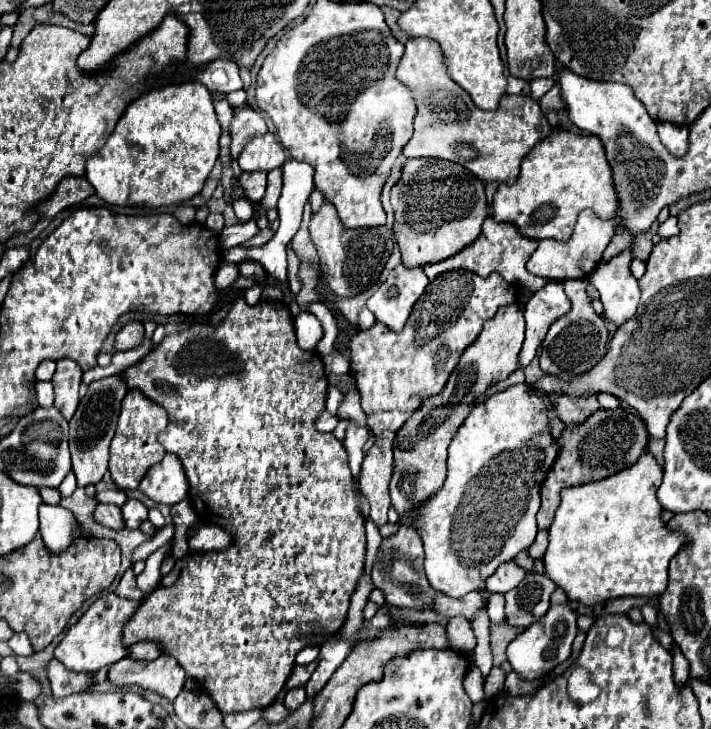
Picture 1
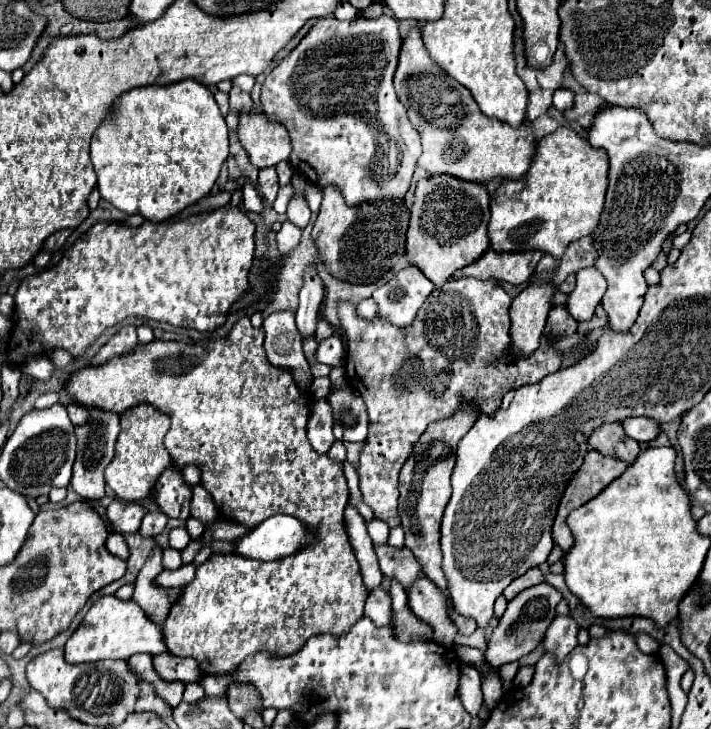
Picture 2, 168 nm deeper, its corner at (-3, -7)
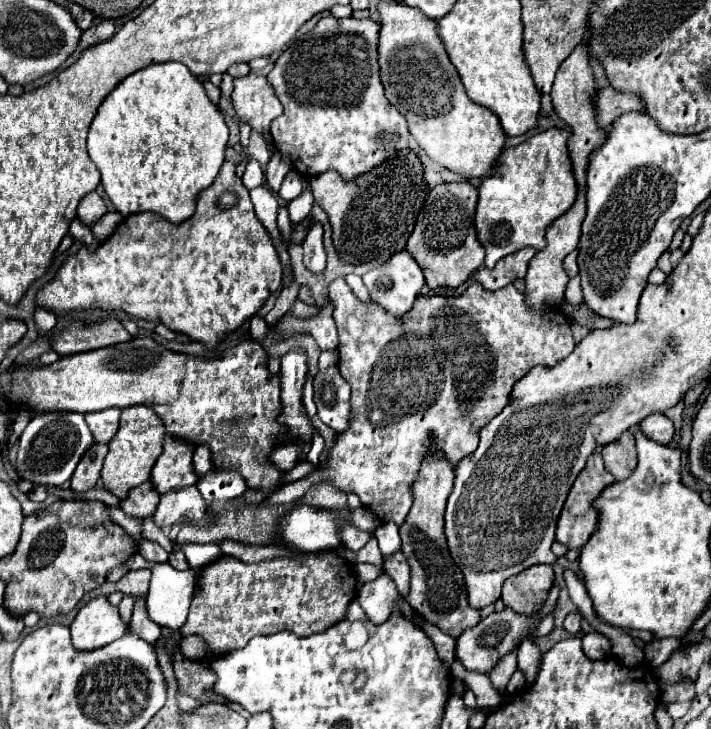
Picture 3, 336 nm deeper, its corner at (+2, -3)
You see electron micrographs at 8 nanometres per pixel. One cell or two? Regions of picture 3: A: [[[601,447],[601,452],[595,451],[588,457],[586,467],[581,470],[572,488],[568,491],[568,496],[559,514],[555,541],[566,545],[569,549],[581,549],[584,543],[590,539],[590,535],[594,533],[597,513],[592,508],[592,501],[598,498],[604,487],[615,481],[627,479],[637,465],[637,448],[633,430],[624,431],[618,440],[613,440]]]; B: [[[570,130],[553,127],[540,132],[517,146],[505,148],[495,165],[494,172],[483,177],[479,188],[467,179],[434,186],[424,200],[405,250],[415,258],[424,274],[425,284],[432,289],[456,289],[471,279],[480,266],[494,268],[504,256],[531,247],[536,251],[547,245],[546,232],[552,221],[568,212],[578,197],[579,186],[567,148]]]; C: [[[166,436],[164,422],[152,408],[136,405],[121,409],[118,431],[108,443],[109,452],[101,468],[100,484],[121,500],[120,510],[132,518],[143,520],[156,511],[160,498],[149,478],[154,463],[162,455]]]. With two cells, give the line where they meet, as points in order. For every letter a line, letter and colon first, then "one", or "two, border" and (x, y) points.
A: two, border (601, 452), (603, 466), (615, 480)
B: two, border (478, 188), (474, 224), (477, 239), (484, 248), (484, 264)
C: two, border (148, 481), (144, 481), (134, 487), (121, 501)

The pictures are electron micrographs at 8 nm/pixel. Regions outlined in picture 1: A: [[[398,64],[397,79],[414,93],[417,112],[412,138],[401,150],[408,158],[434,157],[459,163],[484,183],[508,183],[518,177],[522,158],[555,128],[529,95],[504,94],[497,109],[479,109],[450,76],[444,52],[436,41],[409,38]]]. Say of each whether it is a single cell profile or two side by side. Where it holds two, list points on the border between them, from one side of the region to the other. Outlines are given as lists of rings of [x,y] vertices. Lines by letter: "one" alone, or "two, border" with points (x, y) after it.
A: one

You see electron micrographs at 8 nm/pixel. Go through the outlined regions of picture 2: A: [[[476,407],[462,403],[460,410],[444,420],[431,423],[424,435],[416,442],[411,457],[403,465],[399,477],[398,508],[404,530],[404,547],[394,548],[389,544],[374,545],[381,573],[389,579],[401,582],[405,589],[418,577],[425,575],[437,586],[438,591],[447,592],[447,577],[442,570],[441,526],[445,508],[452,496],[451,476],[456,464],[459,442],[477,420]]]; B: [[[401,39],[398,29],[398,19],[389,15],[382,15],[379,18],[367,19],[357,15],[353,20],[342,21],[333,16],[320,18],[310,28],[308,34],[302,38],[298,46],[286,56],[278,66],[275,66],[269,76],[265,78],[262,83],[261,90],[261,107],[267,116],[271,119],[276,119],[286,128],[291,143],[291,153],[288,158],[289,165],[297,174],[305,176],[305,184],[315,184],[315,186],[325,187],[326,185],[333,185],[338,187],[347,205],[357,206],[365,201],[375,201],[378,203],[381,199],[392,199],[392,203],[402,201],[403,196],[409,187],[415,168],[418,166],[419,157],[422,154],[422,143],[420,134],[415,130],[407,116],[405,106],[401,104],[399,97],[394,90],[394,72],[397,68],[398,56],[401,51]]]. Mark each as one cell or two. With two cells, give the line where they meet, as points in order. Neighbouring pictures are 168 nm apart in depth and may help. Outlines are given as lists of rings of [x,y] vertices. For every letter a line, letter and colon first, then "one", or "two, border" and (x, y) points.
A: two, border (404, 547), (413, 554), (423, 574)
B: one

